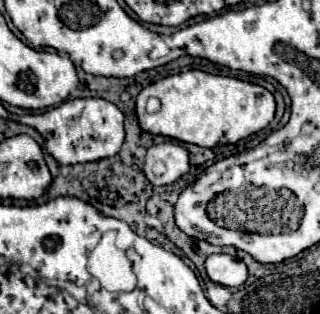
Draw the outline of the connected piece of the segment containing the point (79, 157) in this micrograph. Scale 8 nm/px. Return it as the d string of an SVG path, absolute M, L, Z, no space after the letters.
M87 97L71 99L45 113L25 115L25 125L35 127L45 139L45 149L61 165L91 163L119 153L123 145L123 113L109 101Z

